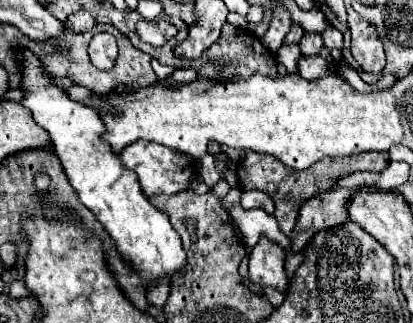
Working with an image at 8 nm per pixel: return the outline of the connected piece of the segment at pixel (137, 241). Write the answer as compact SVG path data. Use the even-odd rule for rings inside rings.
M18 47L16 53L22 73L20 89L24 91L20 103L32 113L34 121L48 131L52 149L60 157L64 173L68 173L68 181L72 181L80 201L96 215L96 219L116 241L120 255L134 265L146 283L154 283L162 275L174 275L186 265L182 239L172 229L168 215L150 205L142 193L138 177L124 167L120 157L112 153L108 143L102 139L104 121L98 111L78 103L66 93L66 89L56 85L32 51Z

